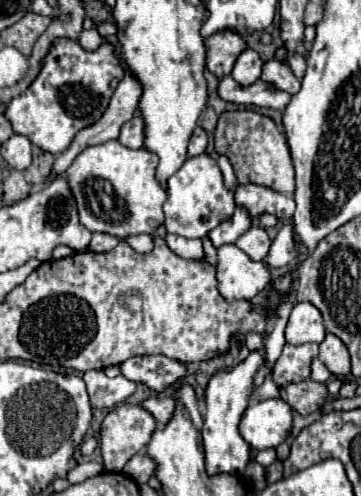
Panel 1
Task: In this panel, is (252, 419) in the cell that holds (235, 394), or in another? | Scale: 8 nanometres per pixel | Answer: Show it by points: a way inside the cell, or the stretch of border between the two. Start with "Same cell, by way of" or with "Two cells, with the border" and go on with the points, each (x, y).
Two cells, with the border (251, 448), (251, 445), (242, 437), (242, 435), (240, 435), (239, 424), (242, 415), (246, 410), (246, 407), (248, 407), (249, 402), (253, 400)

